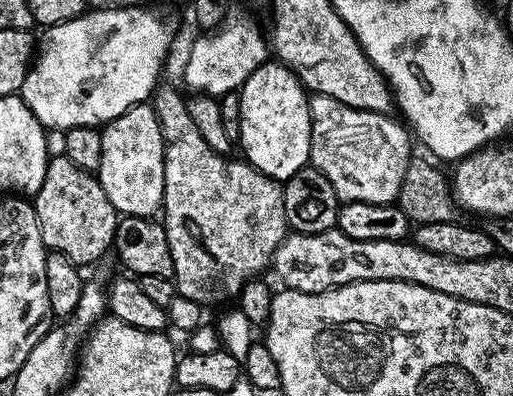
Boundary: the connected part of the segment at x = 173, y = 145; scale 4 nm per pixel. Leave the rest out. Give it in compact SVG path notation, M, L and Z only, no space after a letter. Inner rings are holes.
M158 85L157 89L151 95L151 105L157 114L159 128L162 129L163 140L165 141L165 191L163 192L163 221L165 231L167 232L167 244L171 244L171 260L173 261L173 281L177 284L177 293L187 300L195 300L202 304L208 302L225 302L228 298L236 299L241 293L241 289L248 282L254 281L261 269L268 267L273 261L275 252L279 244L287 237L287 223L285 220L285 209L283 208L284 189L277 183L274 178L268 178L263 172L259 172L253 166L244 160L236 162L233 156L216 154L199 136L199 128L195 128L195 120L191 120L191 112L187 105L186 95L181 95L173 86Z

